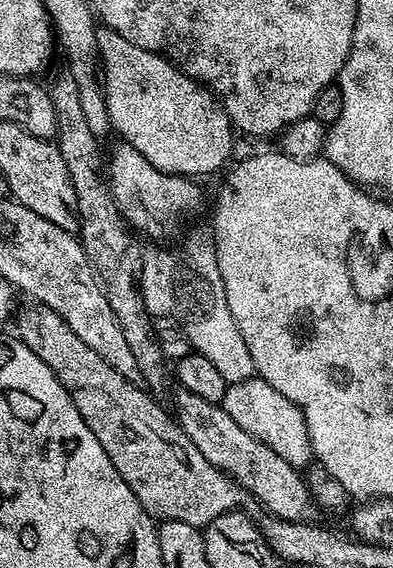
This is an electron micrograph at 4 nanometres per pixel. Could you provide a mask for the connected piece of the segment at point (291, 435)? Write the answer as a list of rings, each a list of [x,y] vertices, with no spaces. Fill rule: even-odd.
[[[257,376],[227,385],[224,407],[232,420],[244,428],[256,440],[268,444],[276,456],[284,456],[288,464],[305,468],[312,461],[312,451],[310,449],[310,437],[308,436],[308,424],[306,423],[304,412],[288,396],[280,396],[276,388],[272,388],[262,378]]]

